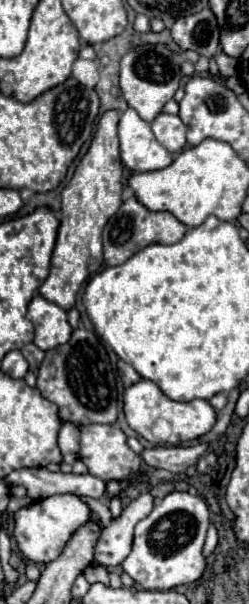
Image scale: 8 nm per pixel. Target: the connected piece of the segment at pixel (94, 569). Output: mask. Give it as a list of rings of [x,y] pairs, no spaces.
[[[92,563],[90,567],[84,569],[84,577],[88,579],[88,583],[94,583],[94,581],[102,581],[104,585],[108,585],[108,569],[104,565],[98,565],[98,563]]]

